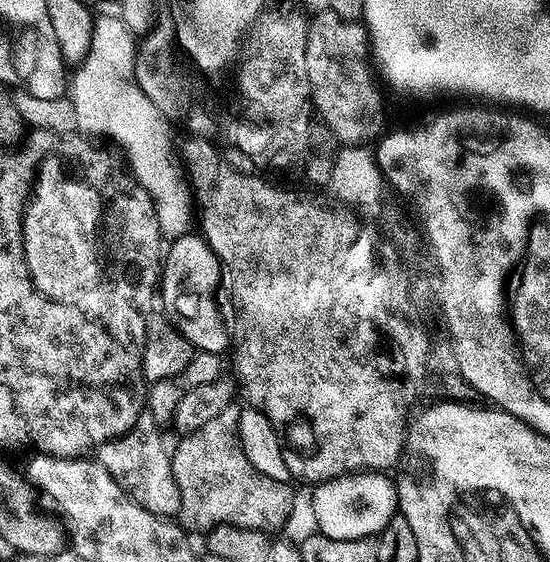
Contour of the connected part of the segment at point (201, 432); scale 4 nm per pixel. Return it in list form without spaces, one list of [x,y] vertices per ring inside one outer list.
[[[232,403],[221,415],[209,419],[205,427],[180,436],[179,446],[174,446],[171,466],[181,495],[177,521],[184,530],[206,531],[218,525],[232,525],[275,535],[291,517],[295,505],[291,485],[263,475],[246,458],[239,443],[240,412],[240,406]]]

